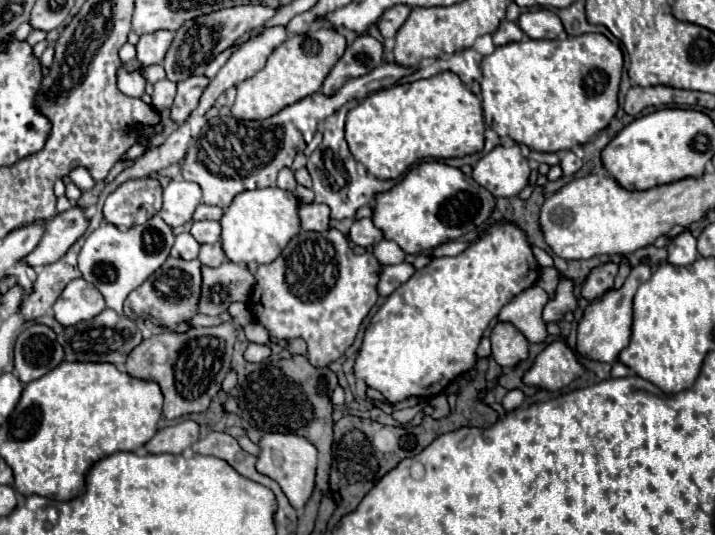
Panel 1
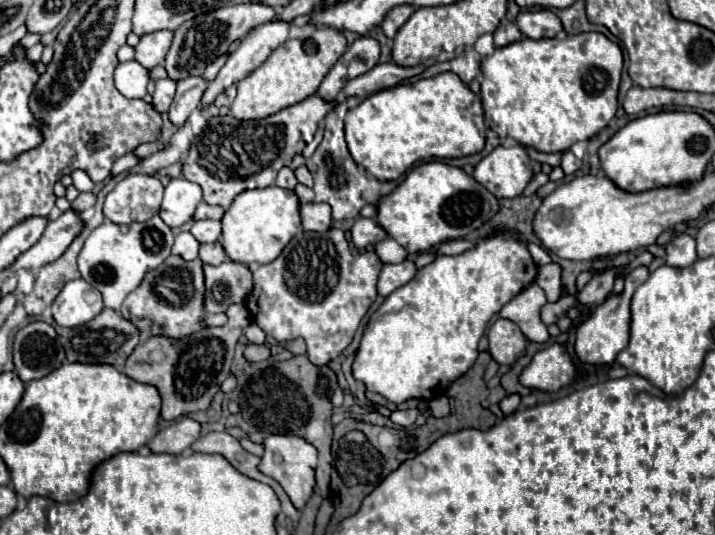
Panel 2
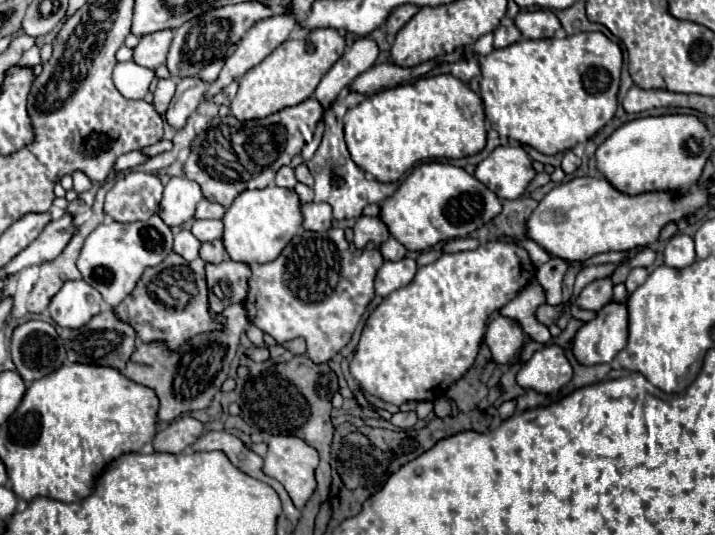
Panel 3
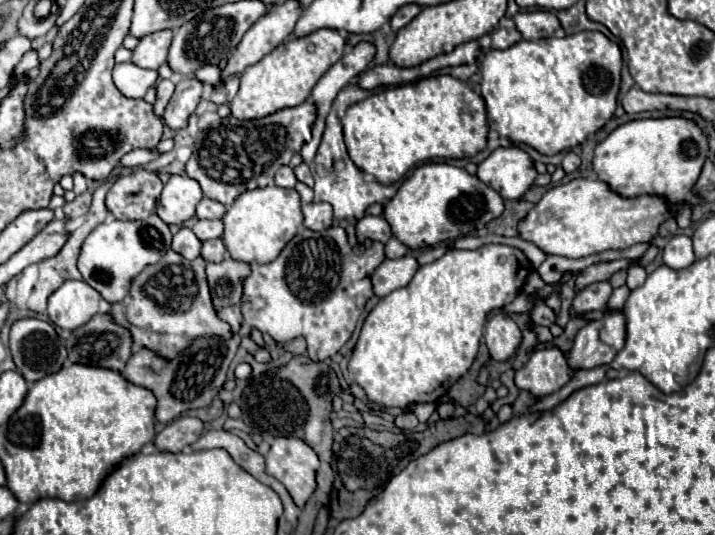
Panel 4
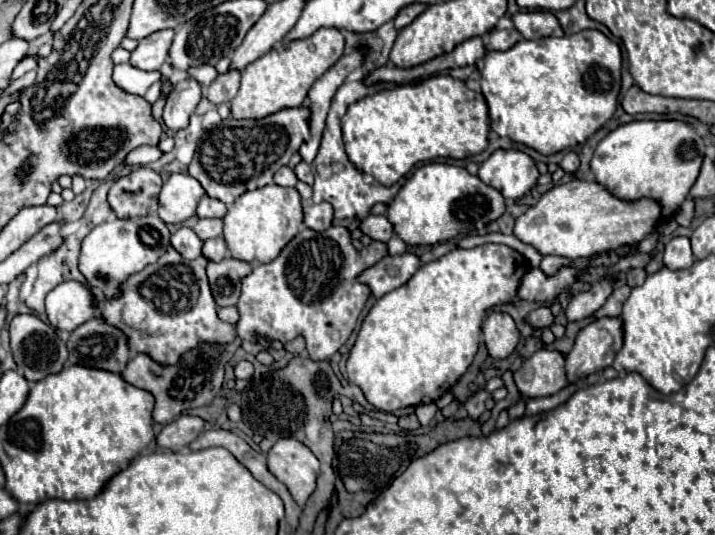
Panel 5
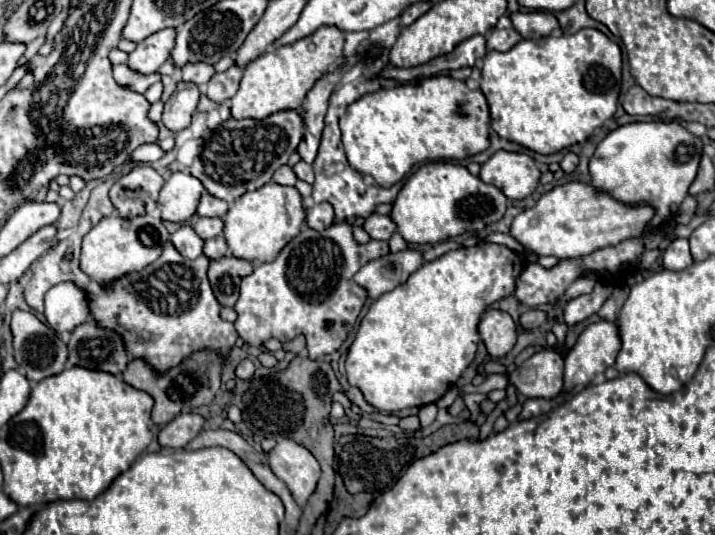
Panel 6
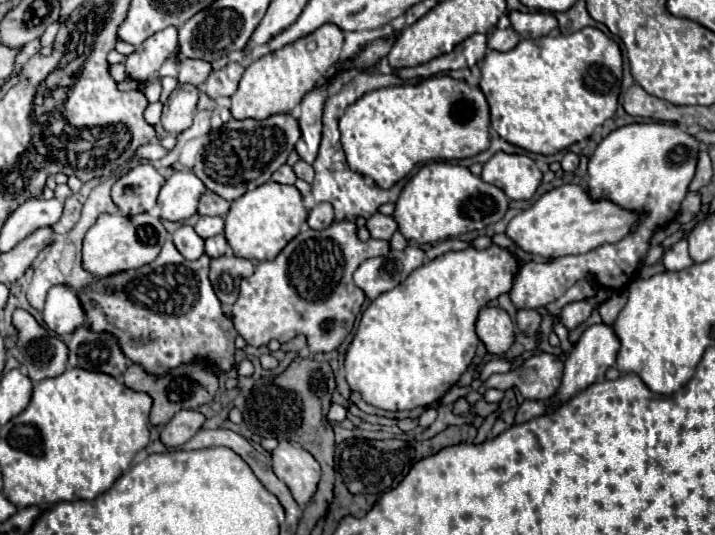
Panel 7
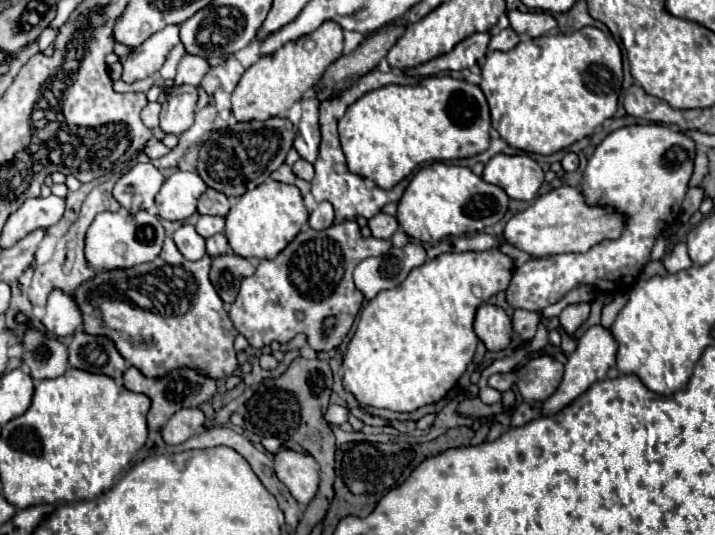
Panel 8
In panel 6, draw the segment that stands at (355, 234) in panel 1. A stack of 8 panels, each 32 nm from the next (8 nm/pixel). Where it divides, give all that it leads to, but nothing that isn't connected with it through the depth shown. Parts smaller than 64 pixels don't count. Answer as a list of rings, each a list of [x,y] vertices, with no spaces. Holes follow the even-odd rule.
[[[372,214],[364,220],[364,230],[370,234],[370,238],[374,240],[390,240],[390,236],[394,234],[396,226],[390,220],[390,216],[380,216],[380,214]]]

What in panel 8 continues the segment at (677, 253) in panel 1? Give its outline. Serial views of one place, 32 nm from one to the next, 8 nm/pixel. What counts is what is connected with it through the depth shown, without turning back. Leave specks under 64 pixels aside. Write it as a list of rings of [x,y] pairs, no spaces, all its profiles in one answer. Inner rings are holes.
[[[678,242],[670,250],[666,250],[662,262],[664,262],[664,266],[666,266],[668,272],[680,272],[684,268],[690,268],[692,266],[692,260],[688,256],[686,242]]]

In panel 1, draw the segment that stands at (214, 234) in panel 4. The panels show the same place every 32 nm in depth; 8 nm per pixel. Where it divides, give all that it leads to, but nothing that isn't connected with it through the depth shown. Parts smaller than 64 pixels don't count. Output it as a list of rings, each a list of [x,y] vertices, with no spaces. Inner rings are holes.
[[[212,220],[194,222],[190,234],[196,238],[198,244],[216,244],[220,240],[220,224]]]

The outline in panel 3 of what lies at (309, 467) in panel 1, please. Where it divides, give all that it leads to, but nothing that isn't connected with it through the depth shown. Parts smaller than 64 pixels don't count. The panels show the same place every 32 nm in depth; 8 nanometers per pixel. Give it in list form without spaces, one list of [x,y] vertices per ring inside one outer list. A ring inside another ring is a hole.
[[[272,436],[268,440],[268,452],[264,456],[264,466],[262,472],[266,476],[276,478],[288,492],[288,496],[292,498],[296,508],[304,508],[304,504],[308,502],[308,498],[312,496],[314,488],[316,488],[316,480],[314,480],[314,470],[318,466],[318,452],[306,444],[302,438],[296,436]]]

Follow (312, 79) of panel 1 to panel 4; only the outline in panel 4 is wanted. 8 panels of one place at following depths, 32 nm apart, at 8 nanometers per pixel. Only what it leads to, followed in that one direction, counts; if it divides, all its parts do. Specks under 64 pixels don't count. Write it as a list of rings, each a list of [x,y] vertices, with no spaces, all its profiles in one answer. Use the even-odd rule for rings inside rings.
[[[320,28],[304,38],[290,38],[282,42],[240,76],[240,90],[230,104],[232,116],[238,120],[264,118],[282,108],[302,104],[304,100],[308,100],[312,88],[326,74],[326,70],[336,60],[340,60],[340,56],[344,54],[344,46],[346,38],[338,30],[330,28]]]

